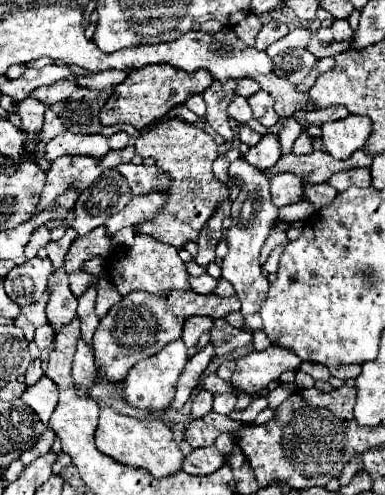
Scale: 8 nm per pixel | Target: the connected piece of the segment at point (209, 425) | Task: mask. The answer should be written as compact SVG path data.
M215 411L207 413L205 417L193 419L187 429L185 429L185 441L197 449L197 447L207 447L213 445L215 439L221 433L235 433L239 429L243 429L245 421L235 421L229 415L219 415Z

